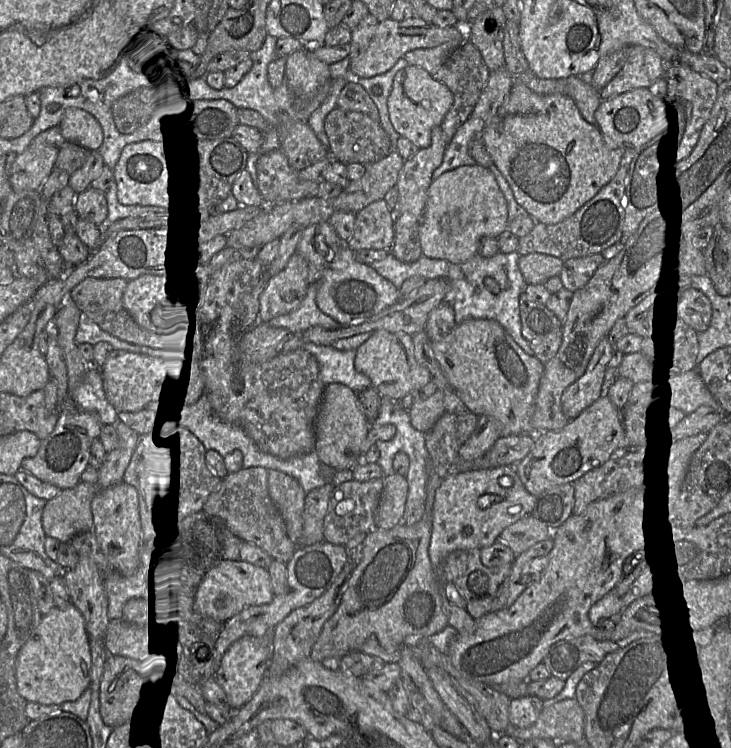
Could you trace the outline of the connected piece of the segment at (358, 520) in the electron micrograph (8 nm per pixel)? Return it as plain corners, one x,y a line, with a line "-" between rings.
354,479
335,486
329,499
328,510
324,519
324,541
345,545
349,540
360,533
368,534
374,528
375,512
378,508
382,479
359,482

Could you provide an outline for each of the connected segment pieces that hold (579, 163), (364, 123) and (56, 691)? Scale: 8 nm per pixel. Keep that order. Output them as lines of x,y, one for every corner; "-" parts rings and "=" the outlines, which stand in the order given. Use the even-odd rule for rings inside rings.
514,82
508,97
498,109
490,121
485,124
481,134
485,148
491,157
494,165
501,172
509,184
516,202
531,216
536,222
543,224
557,224
580,209
586,202
592,199
596,193
606,185
616,174
621,166
624,150
609,138
603,137
599,127
586,121
581,115
573,99
563,94
542,95
533,92
522,83
=
337,106
326,116
324,130
329,141
329,155
333,160
345,165
371,164
384,158
391,151
389,136
380,122
361,112
345,111
=
71,602
64,607
56,607
42,617
18,653
17,691
27,702
61,705
78,699
90,686
91,680
92,655
85,619

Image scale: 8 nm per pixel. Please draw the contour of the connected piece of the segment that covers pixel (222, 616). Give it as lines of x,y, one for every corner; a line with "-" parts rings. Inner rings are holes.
220,558
207,572
197,590
197,606
202,616
225,622
251,605
270,603
275,594
266,568
242,560

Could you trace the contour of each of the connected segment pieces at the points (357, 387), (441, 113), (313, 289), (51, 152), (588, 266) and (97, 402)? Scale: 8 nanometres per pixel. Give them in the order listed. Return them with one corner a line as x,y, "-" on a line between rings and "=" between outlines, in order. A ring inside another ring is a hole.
311,342
304,343
302,348
316,357
319,364
319,379
325,385
341,383
357,393
371,387
370,379
354,367
356,350
338,350
331,345
317,345
=
413,65
395,74
392,91
387,99
389,119
394,130
420,149
429,147
432,129
441,126
452,104
453,94
449,88
435,80
425,69
=
318,283
310,284
297,308
276,316
267,323
273,327
285,328
293,334
301,334
313,326
334,327
337,321
322,312
316,303
317,291
=
58,126
37,135
30,145
16,156
9,176
11,187
15,191
40,191
55,169
59,150
65,141
=
600,253
566,260
559,274
564,288
574,292
584,287
605,261
=
97,366
88,368
81,383
70,395
77,407
96,415
103,425
119,421
119,412
106,398
101,371

